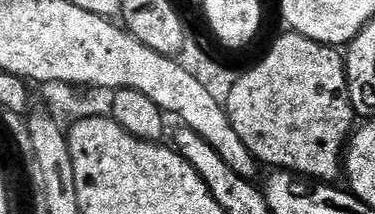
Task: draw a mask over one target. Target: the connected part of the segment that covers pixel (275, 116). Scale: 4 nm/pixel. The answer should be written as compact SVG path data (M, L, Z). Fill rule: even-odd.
M290 30L284 31L284 36L279 36L275 40L275 45L264 54L263 60L259 60L247 73L239 74L236 78L236 85L225 98L225 107L227 109L227 117L233 126L233 130L237 130L237 134L241 137L241 142L245 142L245 146L249 146L249 150L259 161L260 165L266 166L268 169L278 170L280 172L293 172L300 178L310 178L315 182L335 182L335 180L344 175L345 172L345 153L349 143L349 137L354 133L357 127L357 117L351 99L349 98L349 82L347 81L347 62L344 53L338 47L330 44L322 44L321 42L313 42L309 38L302 36L300 32Z

